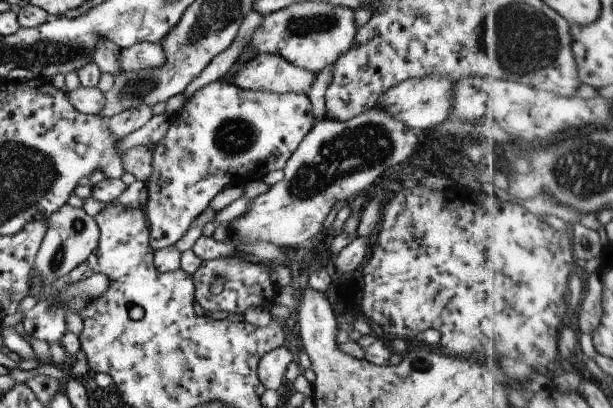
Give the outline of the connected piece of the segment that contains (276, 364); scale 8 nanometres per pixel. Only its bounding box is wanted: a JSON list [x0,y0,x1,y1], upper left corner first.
[258,345,294,390]

